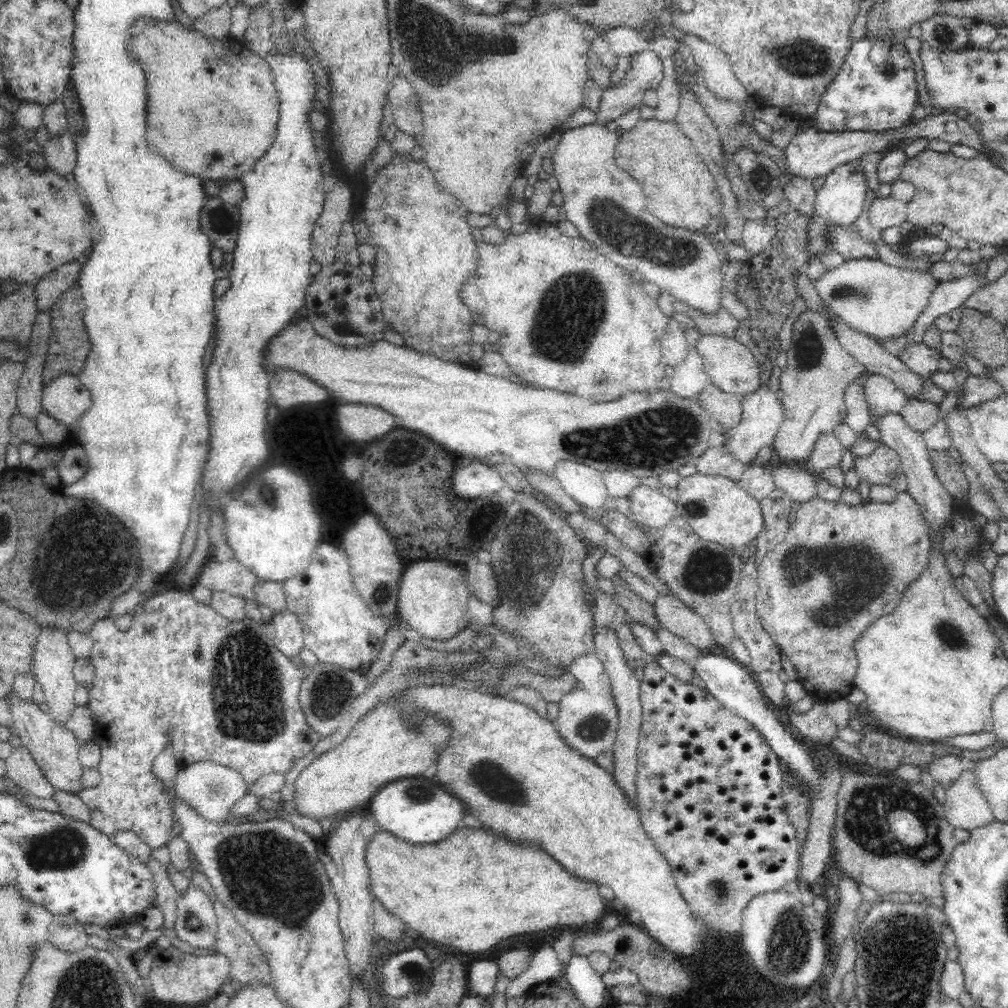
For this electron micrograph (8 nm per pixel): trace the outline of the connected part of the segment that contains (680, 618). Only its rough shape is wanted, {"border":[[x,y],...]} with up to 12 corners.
{"border":[[659,593],[659,622],[705,654],[719,650],[710,627],[672,594]]}

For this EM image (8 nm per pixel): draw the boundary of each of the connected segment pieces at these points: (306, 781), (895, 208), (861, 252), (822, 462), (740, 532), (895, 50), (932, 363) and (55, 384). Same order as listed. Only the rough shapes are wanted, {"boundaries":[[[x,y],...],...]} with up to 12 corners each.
{"boundaries":[[[394,697],[296,777],[289,811],[338,820],[431,773],[451,729]],[[877,196],[870,224],[880,230],[907,220],[907,203]],[[832,226],[830,249],[845,261],[878,259],[867,244],[850,227]],[[833,433],[819,436],[809,472],[839,467],[845,447]],[[678,481],[678,514],[701,539],[742,550],[763,529],[739,482]],[[894,37],[852,43],[814,126],[886,132],[909,122],[914,63]],[[923,342],[908,345],[898,357],[924,379],[938,370],[940,352]],[[78,376],[43,386],[41,405],[67,431],[90,408]]]}

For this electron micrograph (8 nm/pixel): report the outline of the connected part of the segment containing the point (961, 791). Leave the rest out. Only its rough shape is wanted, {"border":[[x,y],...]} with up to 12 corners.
{"border":[[966,765],[945,790],[945,817],[974,830],[995,816]]}

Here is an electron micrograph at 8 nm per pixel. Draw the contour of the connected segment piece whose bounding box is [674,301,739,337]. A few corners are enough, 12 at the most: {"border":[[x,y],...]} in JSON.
{"border":[[682,301],[674,310],[686,314],[697,330],[734,337],[738,321],[728,309],[696,311]]}

